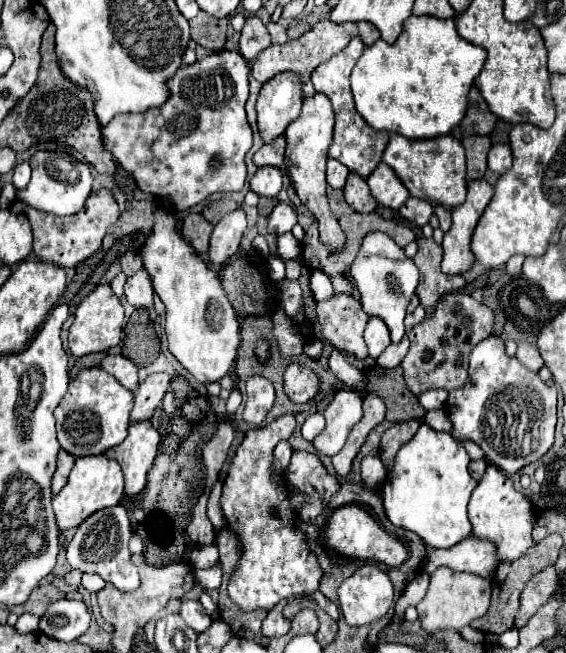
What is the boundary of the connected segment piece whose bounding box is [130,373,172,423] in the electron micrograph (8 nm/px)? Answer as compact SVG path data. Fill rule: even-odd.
M154 373L150 377L146 377L136 393L134 393L134 409L130 413L132 417L132 423L138 423L138 421L148 421L154 413L154 409L162 403L162 397L164 393L168 391L168 385L170 385L170 375L168 373Z

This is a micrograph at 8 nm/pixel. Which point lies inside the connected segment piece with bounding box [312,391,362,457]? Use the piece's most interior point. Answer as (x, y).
(345, 411)

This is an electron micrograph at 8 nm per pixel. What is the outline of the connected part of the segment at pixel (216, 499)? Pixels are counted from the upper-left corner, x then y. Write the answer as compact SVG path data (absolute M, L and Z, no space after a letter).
M218 481L210 493L210 501L208 501L208 517L212 519L212 525L216 529L222 529L226 525L226 521L222 521L222 507L220 507L220 495L222 495L222 483Z

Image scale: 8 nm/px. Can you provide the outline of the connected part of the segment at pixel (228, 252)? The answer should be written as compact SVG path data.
M236 209L228 215L224 215L218 225L214 225L212 237L210 237L210 261L222 265L228 257L232 257L238 251L242 233L246 229L246 215L244 211Z

